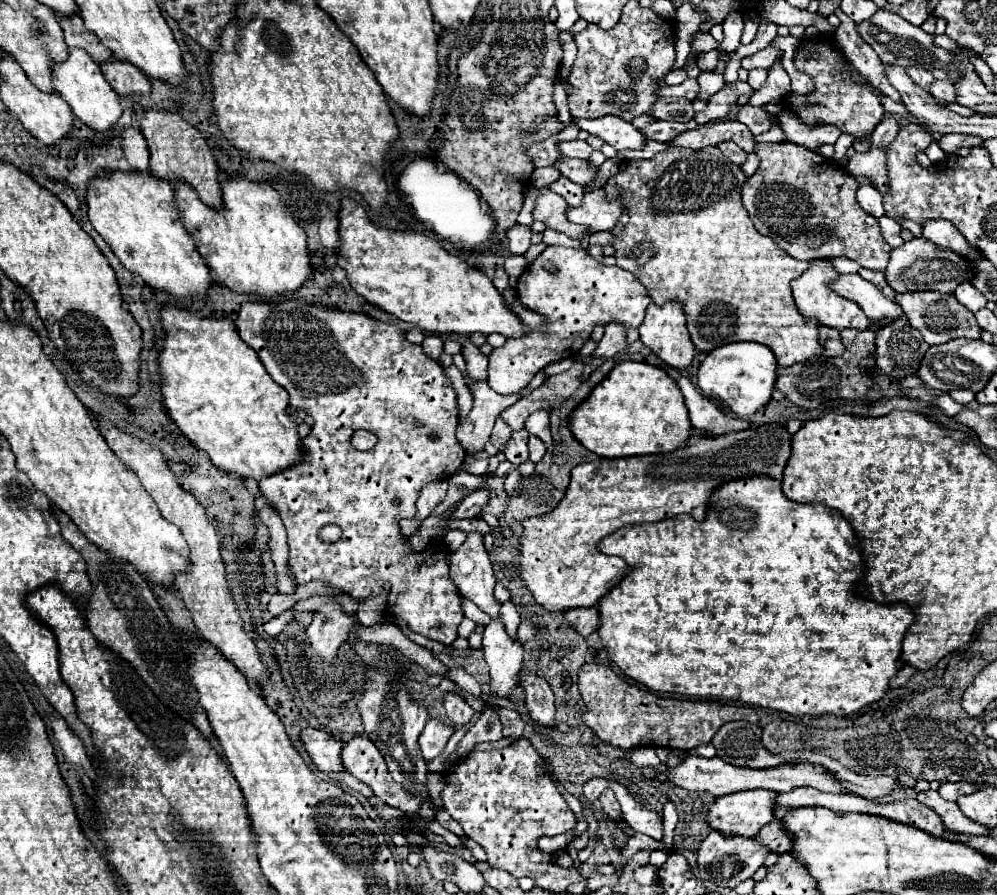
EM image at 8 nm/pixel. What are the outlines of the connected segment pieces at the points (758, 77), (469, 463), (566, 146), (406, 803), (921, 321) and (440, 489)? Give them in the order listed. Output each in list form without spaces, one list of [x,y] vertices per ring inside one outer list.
[[[751,69],[747,83],[749,83],[753,89],[759,89],[759,87],[765,83],[767,73],[769,73],[769,69]]]
[[[467,459],[463,465],[461,465],[461,471],[467,471],[471,475],[483,475],[487,471],[487,459]]]
[[[565,141],[565,143],[559,143],[559,153],[563,157],[577,157],[577,159],[587,159],[591,155],[591,147],[585,143],[585,141]]]
[[[367,735],[351,737],[351,739],[343,745],[341,763],[343,763],[343,767],[345,767],[347,773],[351,773],[353,777],[357,777],[361,783],[369,785],[371,791],[373,791],[383,803],[387,803],[389,807],[397,807],[397,809],[401,809],[401,811],[405,811],[405,813],[415,813],[417,809],[421,809],[421,807],[419,807],[421,803],[430,802],[435,812],[439,810],[429,795],[409,793],[407,789],[403,789],[399,783],[393,781],[393,777],[391,777],[389,771],[387,771],[387,763],[385,763],[383,755],[379,753],[379,749],[371,743],[371,739],[369,739]]]
[[[917,291],[917,293],[897,295],[895,301],[901,305],[909,323],[921,331],[923,339],[929,345],[941,345],[941,343],[947,343],[947,341],[957,339],[957,337],[967,337],[967,339],[979,339],[981,337],[981,327],[977,325],[975,315],[965,305],[961,305],[955,299],[955,295],[935,293],[935,291]]]
[[[433,481],[427,483],[417,499],[417,509],[435,509],[447,495],[447,481]]]

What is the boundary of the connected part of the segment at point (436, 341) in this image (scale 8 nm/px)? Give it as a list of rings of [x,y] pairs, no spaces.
[[[427,335],[425,341],[421,343],[425,355],[433,357],[433,359],[439,359],[439,355],[443,353],[443,339],[437,337],[437,335]]]

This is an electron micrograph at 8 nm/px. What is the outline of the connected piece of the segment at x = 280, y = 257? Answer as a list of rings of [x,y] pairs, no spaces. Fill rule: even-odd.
[[[227,177],[221,183],[223,207],[215,209],[205,205],[193,187],[183,181],[175,183],[175,205],[185,229],[195,237],[197,251],[205,259],[213,273],[213,279],[235,293],[255,293],[261,299],[283,295],[287,291],[299,289],[305,279],[311,277],[313,267],[309,263],[309,251],[305,241],[305,231],[295,223],[291,213],[279,199],[279,193],[267,181],[251,181],[247,177]]]

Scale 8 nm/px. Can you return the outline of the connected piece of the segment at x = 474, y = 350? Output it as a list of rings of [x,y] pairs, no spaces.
[[[465,339],[461,353],[465,357],[469,379],[473,379],[473,381],[487,379],[487,357],[479,351],[479,347],[475,343],[471,343],[469,339]]]

